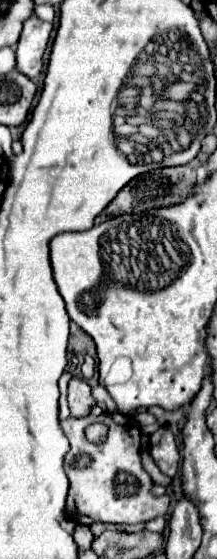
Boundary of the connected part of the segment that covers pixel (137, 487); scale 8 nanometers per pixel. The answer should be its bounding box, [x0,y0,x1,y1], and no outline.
[61,414,169,524]

